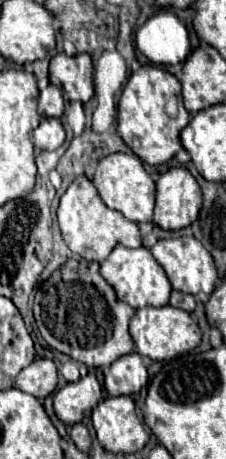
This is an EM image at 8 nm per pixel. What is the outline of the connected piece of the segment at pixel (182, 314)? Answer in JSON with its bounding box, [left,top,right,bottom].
[130,307,202,361]

